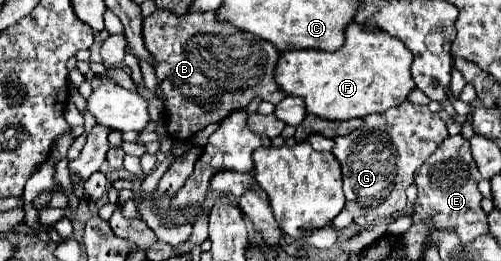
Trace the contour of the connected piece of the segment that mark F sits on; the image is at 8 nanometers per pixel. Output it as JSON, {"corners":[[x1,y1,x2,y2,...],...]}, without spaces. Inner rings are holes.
{"corners":[[352,23,346,29,346,43,334,53,318,49,282,53,278,61,278,85,286,95,302,97,308,113,330,121,346,121,370,113,384,113,406,101,416,87,410,75,412,59,412,51,400,39]]}

